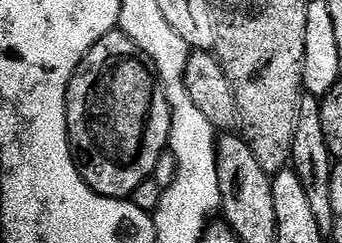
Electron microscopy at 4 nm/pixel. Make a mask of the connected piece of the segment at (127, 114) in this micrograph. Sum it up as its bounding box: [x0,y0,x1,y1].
[67,27,171,199]

